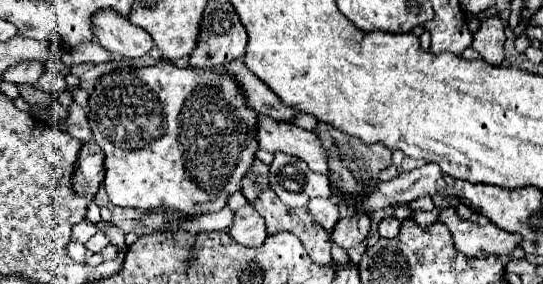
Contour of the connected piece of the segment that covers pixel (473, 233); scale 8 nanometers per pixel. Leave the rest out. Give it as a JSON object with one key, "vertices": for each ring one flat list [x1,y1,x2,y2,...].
{"vertices":[[453,207,441,209,439,221,449,227,455,249,465,253,467,257,483,257,489,253,509,255,521,241,521,237,515,237,493,223,487,223,481,227,477,223,465,221,457,215]]}

